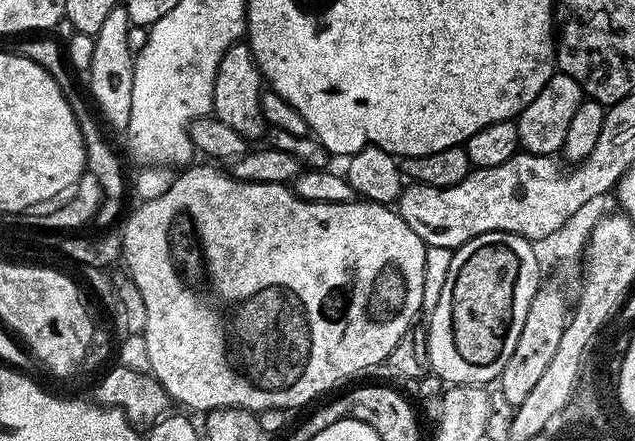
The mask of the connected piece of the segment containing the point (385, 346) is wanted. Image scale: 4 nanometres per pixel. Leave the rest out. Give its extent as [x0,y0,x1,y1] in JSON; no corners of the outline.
[121,164,429,412]

